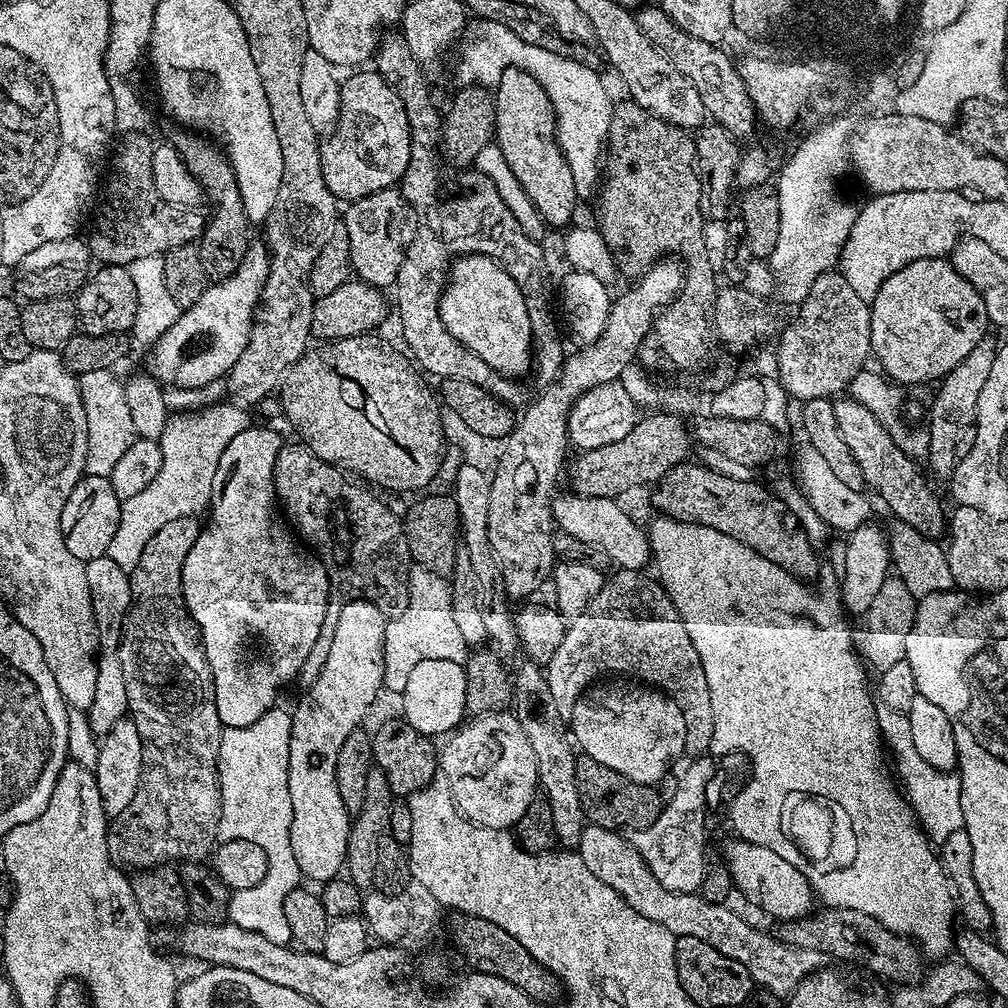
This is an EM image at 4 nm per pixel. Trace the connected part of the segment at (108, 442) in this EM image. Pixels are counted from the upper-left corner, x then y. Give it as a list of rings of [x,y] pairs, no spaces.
[[[108,368],[87,371],[78,376],[80,391],[86,394],[86,462],[84,471],[89,476],[111,477],[114,465],[122,459],[122,454],[138,438],[134,421],[130,419],[130,409],[124,393],[125,381],[115,376],[116,372]]]

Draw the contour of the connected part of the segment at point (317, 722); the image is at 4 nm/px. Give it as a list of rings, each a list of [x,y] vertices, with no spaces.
[[[350,600],[342,606],[338,614],[338,626],[334,630],[334,642],[330,645],[330,654],[326,654],[326,666],[313,684],[307,685],[300,705],[292,712],[292,735],[290,736],[290,766],[288,767],[288,785],[290,786],[290,850],[294,850],[294,859],[305,881],[320,880],[327,882],[341,875],[346,864],[346,846],[348,845],[348,826],[350,817],[346,806],[342,806],[342,797],[338,795],[338,778],[334,778],[334,766],[338,766],[338,750],[350,734],[361,727],[364,715],[372,708],[376,700],[376,691],[384,688],[384,635],[386,617],[376,604],[368,600]]]

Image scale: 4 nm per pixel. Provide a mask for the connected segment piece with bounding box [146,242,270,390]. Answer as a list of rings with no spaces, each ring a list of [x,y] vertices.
[[[249,243],[242,266],[230,278],[209,283],[208,289],[194,306],[183,309],[180,317],[151,345],[146,372],[161,386],[195,390],[215,380],[224,380],[229,370],[242,358],[246,342],[250,342],[252,318],[268,277],[267,247]]]

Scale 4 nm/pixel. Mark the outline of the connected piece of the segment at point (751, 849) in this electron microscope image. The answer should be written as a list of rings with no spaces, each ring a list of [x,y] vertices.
[[[732,838],[722,848],[722,855],[738,892],[750,903],[757,904],[766,915],[773,916],[776,922],[796,920],[800,916],[809,915],[813,907],[811,904],[814,904],[814,893],[810,882],[804,877],[802,870],[798,870],[798,866],[790,866],[786,858],[774,854],[774,850],[766,850],[766,846],[751,844],[739,838]]]

